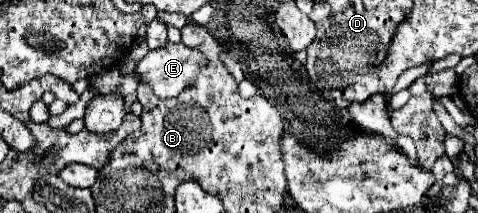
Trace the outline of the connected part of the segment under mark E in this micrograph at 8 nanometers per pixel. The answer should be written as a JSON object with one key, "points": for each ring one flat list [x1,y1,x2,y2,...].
{"points":[[169,42,163,48,151,50,135,68,141,82,151,84,159,98,179,96,191,86,205,66,205,56,197,48]]}

